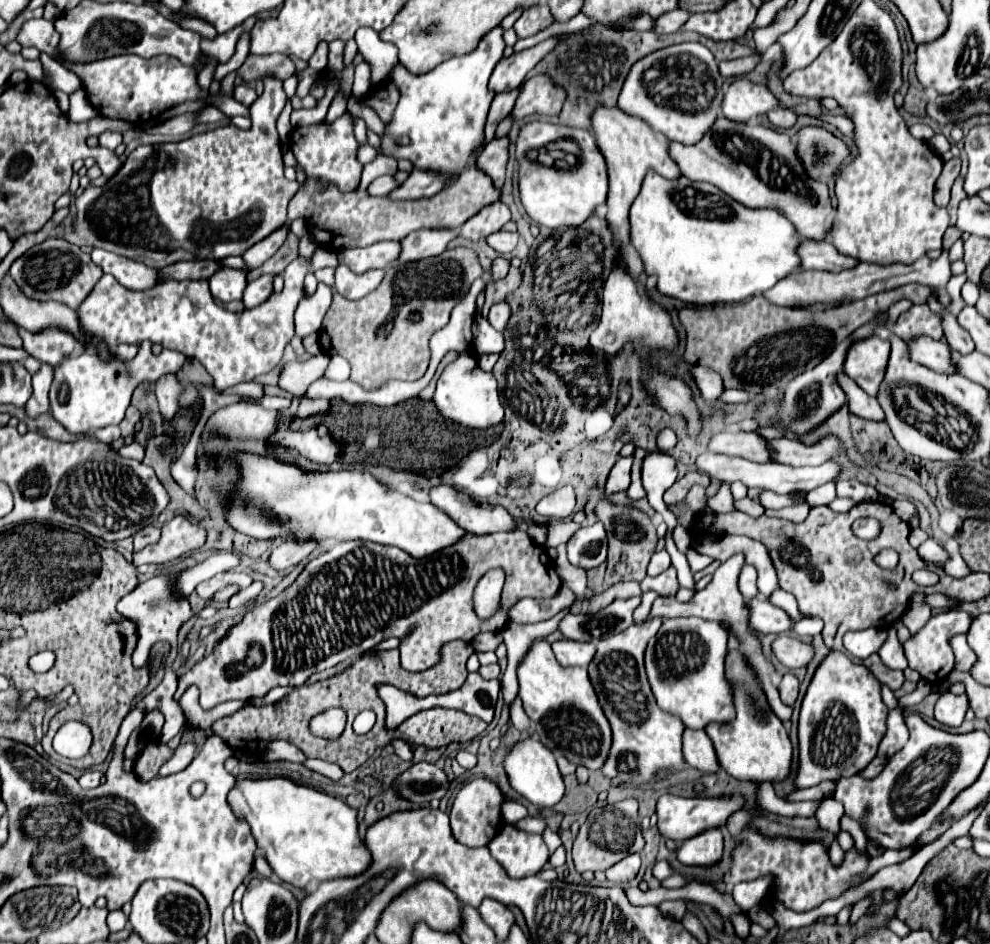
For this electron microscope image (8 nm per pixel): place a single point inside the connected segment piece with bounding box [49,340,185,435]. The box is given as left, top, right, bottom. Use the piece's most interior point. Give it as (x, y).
(87, 393)

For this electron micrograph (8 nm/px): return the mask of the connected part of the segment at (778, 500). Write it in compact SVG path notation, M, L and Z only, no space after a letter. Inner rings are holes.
M765 491L759 499L761 499L761 505L763 505L763 507L769 507L769 509L781 509L781 507L787 507L787 505L803 503L801 497L797 497L795 503L793 503L791 497L787 497L787 495L777 495L777 493L773 493L773 491Z

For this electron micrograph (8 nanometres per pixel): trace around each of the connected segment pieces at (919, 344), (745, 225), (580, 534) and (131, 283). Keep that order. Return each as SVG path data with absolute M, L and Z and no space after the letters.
M915 337L905 343L911 361L921 363L937 373L957 373L957 369L951 365L949 345L945 341L935 341L931 337Z
M649 169L649 173L645 175L645 181L641 185L641 191L637 195L637 199L633 201L631 209L629 209L629 223L631 223L631 245L635 247L635 251L639 253L645 273L647 275L655 275L657 277L657 291L667 295L667 297L675 297L679 301L691 303L691 305L715 305L715 303L731 303L731 301L745 301L757 293L763 293L767 289L771 289L777 281L781 281L783 277L787 277L789 273L793 273L795 269L799 269L799 257L797 257L797 245L799 239L795 237L795 229L789 221L785 221L785 217L781 213L777 213L775 209L749 209L743 207L741 203L733 201L731 197L727 197L721 189L717 189L711 183L699 183L699 181L691 181L687 177L679 177L679 179L665 179L659 173L653 173L653 169Z
M597 521L591 527L579 527L567 541L567 559L575 567L593 569L607 559L607 535Z
M93 249L91 259L103 273L111 273L127 289L153 289L153 285L161 281L159 269L149 269L147 265L141 265L141 261L129 261L105 249Z

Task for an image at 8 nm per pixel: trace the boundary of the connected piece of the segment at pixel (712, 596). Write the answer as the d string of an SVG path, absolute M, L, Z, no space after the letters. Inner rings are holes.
M733 555L731 559L727 559L715 573L713 573L713 581L703 589L703 591L695 591L693 599L689 603L679 603L677 599L669 597L657 597L657 601L653 603L651 607L651 615L649 617L661 617L661 619L669 619L669 617L701 617L701 619L709 619L709 621L725 621L729 625L729 629L733 633L737 633L737 637L741 639L743 647L745 647L745 659L749 661L749 665L753 667L753 671L757 673L765 693L767 693L767 699L769 699L769 705L771 709L775 711L775 715L781 719L781 721L789 721L791 719L791 707L785 705L781 699L779 699L779 691L777 687L771 683L771 673L775 671L773 663L769 659L765 659L761 655L761 643L757 641L757 637L753 637L753 633L747 629L747 607L745 607L745 601L743 601L743 595L739 593L737 589L737 577L739 577L739 571L743 567L743 555Z

